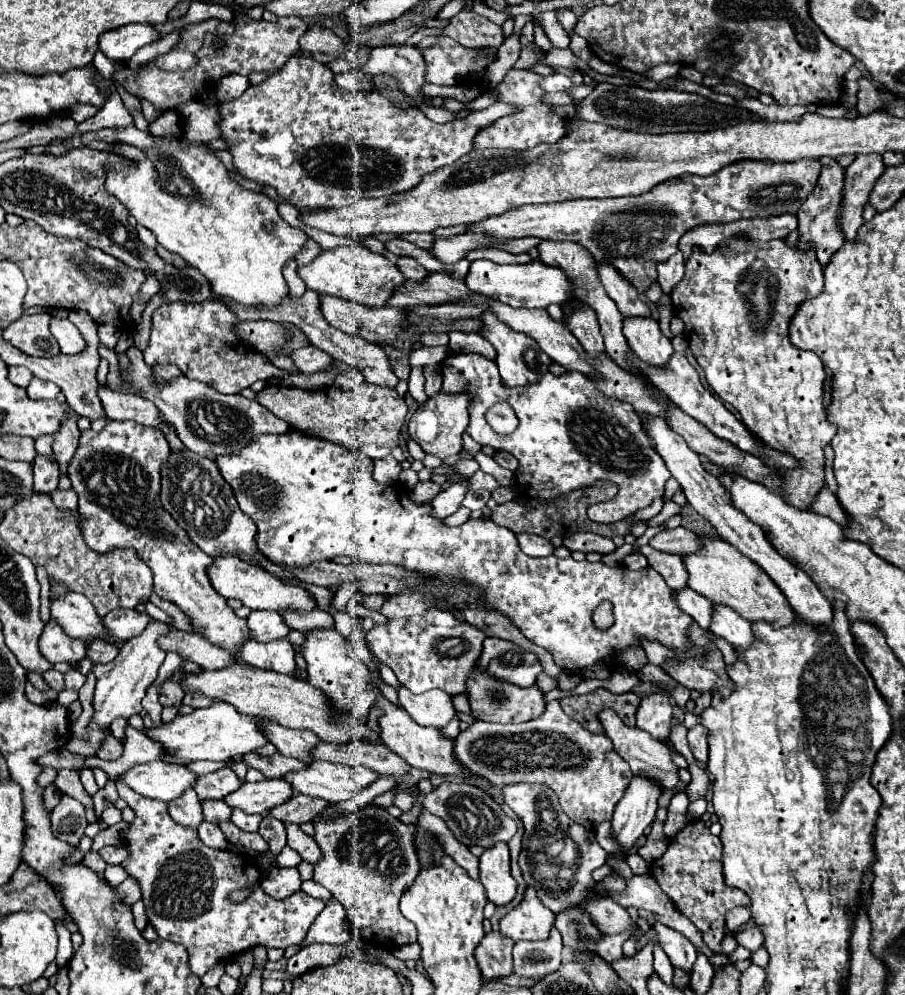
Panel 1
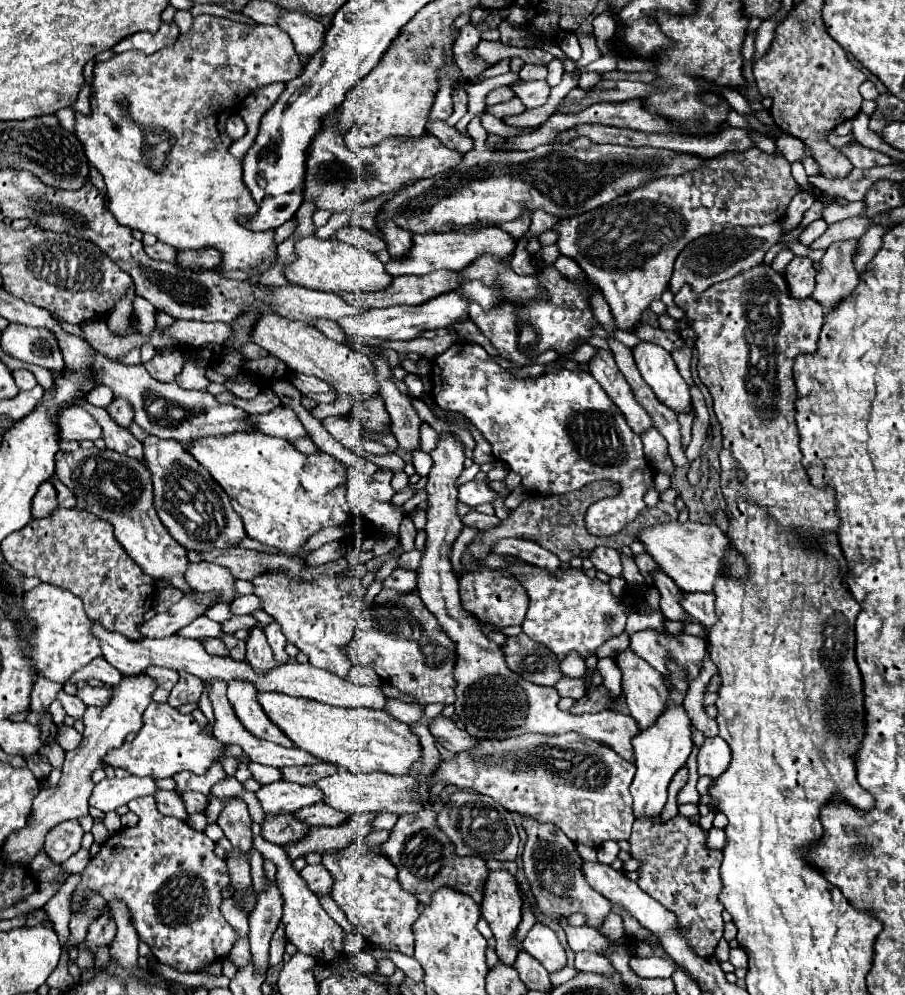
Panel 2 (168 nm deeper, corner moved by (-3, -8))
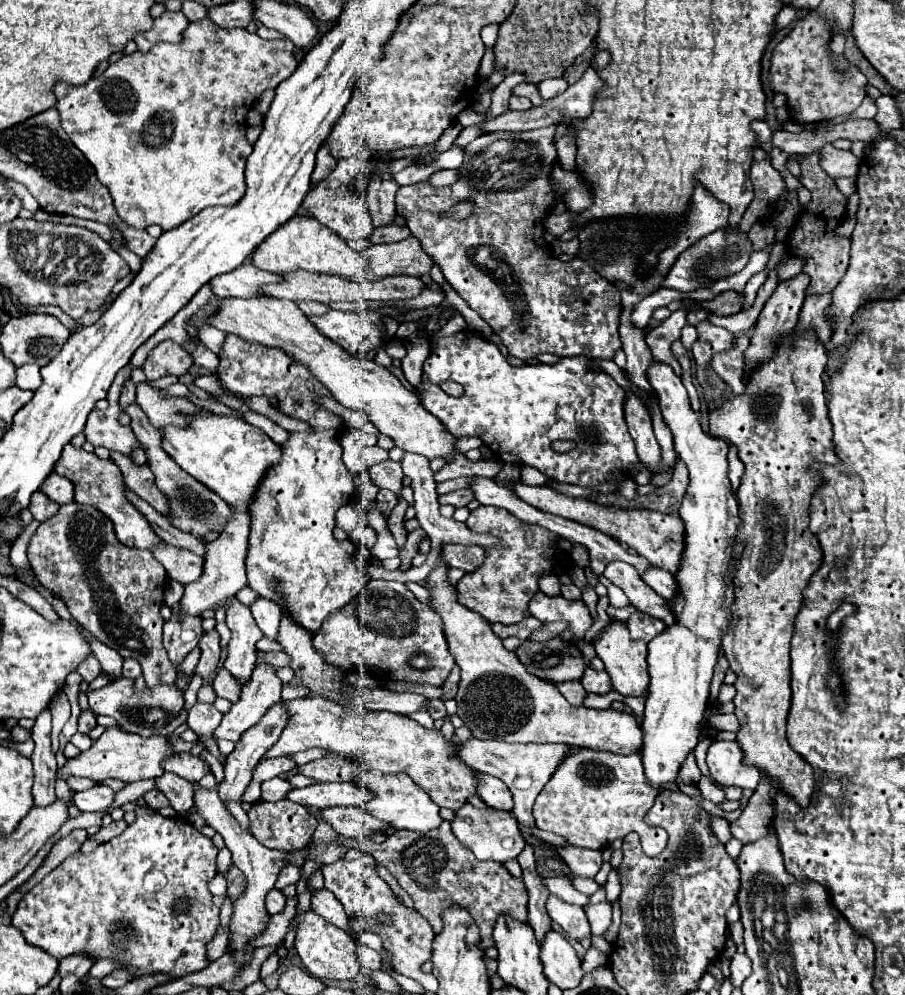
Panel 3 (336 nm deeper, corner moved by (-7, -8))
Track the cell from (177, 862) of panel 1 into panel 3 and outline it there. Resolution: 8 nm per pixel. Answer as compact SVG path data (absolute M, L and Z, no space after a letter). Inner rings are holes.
M148 804L144 806L136 806L136 820L134 824L130 824L118 838L112 838L110 842L100 844L92 854L82 854L76 852L74 856L66 858L56 870L52 870L40 884L36 884L18 904L18 910L12 916L12 926L16 926L24 938L34 944L44 948L46 952L50 952L54 958L62 960L70 954L76 952L86 952L90 956L98 958L118 958L122 962L122 968L126 970L134 970L136 976L148 974L148 972L168 972L176 978L190 974L190 972L198 972L202 970L208 962L206 962L206 946L208 942L214 940L214 936L218 934L218 926L220 926L220 908L214 906L212 902L212 892L208 890L210 880L218 874L218 866L216 866L216 856L218 856L218 848L214 846L212 838L206 838L200 830L196 830L188 820L176 820L176 818L166 818L160 812L156 812L154 808L150 808Z

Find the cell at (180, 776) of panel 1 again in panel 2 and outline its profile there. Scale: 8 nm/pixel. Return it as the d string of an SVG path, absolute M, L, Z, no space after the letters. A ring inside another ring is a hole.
M128 776L124 780L120 780L120 778L106 780L104 778L102 782L98 782L94 786L88 804L102 812L112 812L118 806L124 806L138 796L152 796L156 790L158 788L154 784L154 778L150 778L150 776L146 776L146 778Z

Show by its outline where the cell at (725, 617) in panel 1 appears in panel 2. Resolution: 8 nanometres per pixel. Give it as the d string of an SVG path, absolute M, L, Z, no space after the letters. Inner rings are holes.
M682 592L682 608L698 618L706 628L710 628L718 618L714 614L714 594L712 592Z

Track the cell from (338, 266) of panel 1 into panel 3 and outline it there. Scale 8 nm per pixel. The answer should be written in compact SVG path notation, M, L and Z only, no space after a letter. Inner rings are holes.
M294 216L290 224L282 224L282 228L278 228L278 232L274 232L274 236L270 236L270 240L266 240L258 252L254 252L252 264L280 276L292 274L296 270L306 270L314 274L340 276L346 280L364 274L368 268L368 260L362 254L352 250L340 236L334 236L334 232L322 228L322 224L310 216Z

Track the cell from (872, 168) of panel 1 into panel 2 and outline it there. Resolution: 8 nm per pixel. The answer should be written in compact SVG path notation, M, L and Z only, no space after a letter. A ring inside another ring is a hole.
M834 242L826 250L820 260L822 270L816 274L816 288L812 292L812 300L822 304L826 312L834 310L858 284L858 274L852 264L852 256L856 252L856 242Z

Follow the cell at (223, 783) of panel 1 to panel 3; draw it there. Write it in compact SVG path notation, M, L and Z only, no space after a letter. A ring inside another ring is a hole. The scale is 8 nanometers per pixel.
M180 752L178 756L172 756L170 760L166 760L164 768L166 768L166 772L174 772L188 782L198 782L200 778L204 778L206 774L212 772L212 766L206 760L190 754L190 752Z

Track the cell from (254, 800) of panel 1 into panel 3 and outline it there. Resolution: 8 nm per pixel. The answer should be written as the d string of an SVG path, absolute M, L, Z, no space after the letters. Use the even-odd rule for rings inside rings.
M332 782L290 790L286 798L302 806L316 806L316 808L362 806L366 804L366 800L370 800L370 792L366 792L366 788L354 782Z

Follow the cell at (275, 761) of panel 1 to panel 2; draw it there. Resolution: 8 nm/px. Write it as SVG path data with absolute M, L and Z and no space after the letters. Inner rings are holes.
M320 762L320 764L306 764L306 766L290 766L282 768L284 780L296 782L296 784L316 784L320 778L336 774L336 766Z

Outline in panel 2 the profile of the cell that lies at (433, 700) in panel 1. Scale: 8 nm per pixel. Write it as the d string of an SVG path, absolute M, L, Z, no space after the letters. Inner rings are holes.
M436 716L436 720L430 722L428 728L436 736L436 740L452 754L468 752L470 748L474 748L478 744L478 738L470 736L464 730L458 730L456 724L450 718L444 718L444 716Z

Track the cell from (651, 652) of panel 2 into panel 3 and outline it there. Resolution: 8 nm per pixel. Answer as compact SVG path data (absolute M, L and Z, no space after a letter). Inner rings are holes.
M634 614L628 618L628 630L632 640L644 640L646 644L666 630L666 624L648 614Z

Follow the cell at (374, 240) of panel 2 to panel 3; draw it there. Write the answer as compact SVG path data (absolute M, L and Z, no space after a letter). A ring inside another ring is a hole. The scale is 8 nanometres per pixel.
M356 156L356 158L346 158L346 160L338 160L338 166L334 172L330 172L318 186L310 188L306 200L302 202L302 206L314 216L318 218L320 224L328 226L332 232L336 232L340 238L344 238L346 242L350 240L364 240L370 238L370 234L374 232L372 226L372 216L368 212L368 204L364 196L356 196L354 192L348 190L348 182L360 174L362 166L366 162L366 156Z

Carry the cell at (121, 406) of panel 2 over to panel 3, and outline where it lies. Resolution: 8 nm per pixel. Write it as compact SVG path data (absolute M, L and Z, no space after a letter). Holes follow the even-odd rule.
M128 380L126 384L124 384L124 388L122 388L122 394L120 394L120 408L122 410L126 410L130 404L134 404L134 400L136 400L136 388L134 388L134 382L132 380Z

